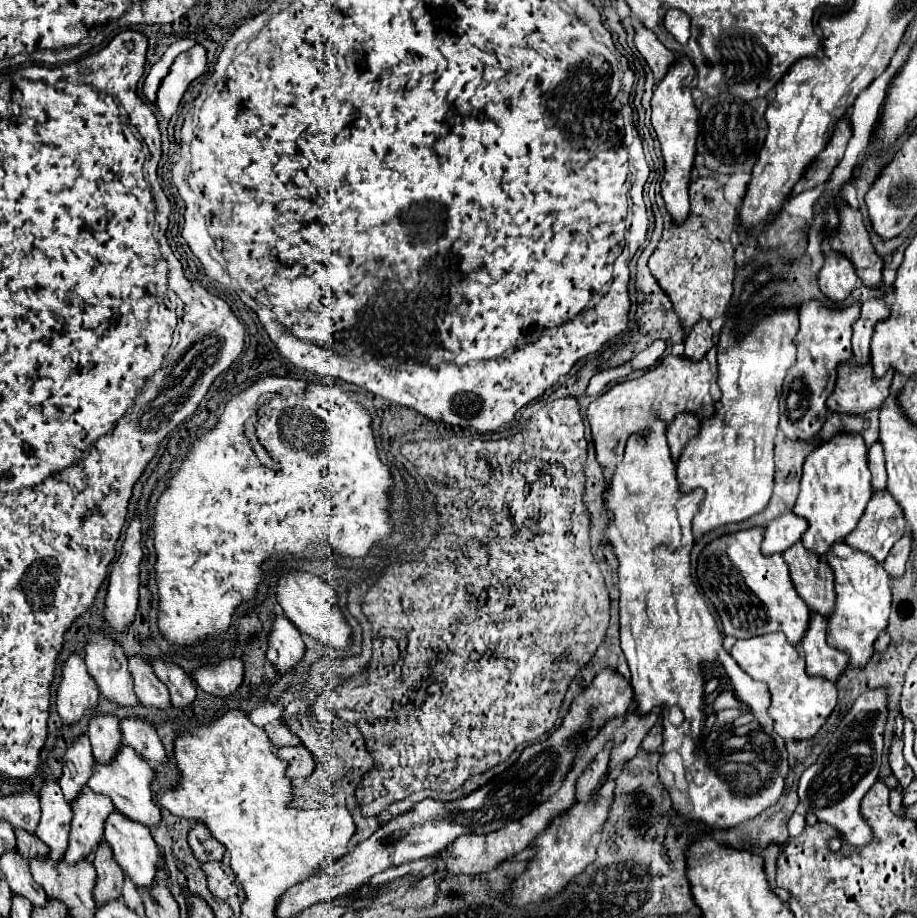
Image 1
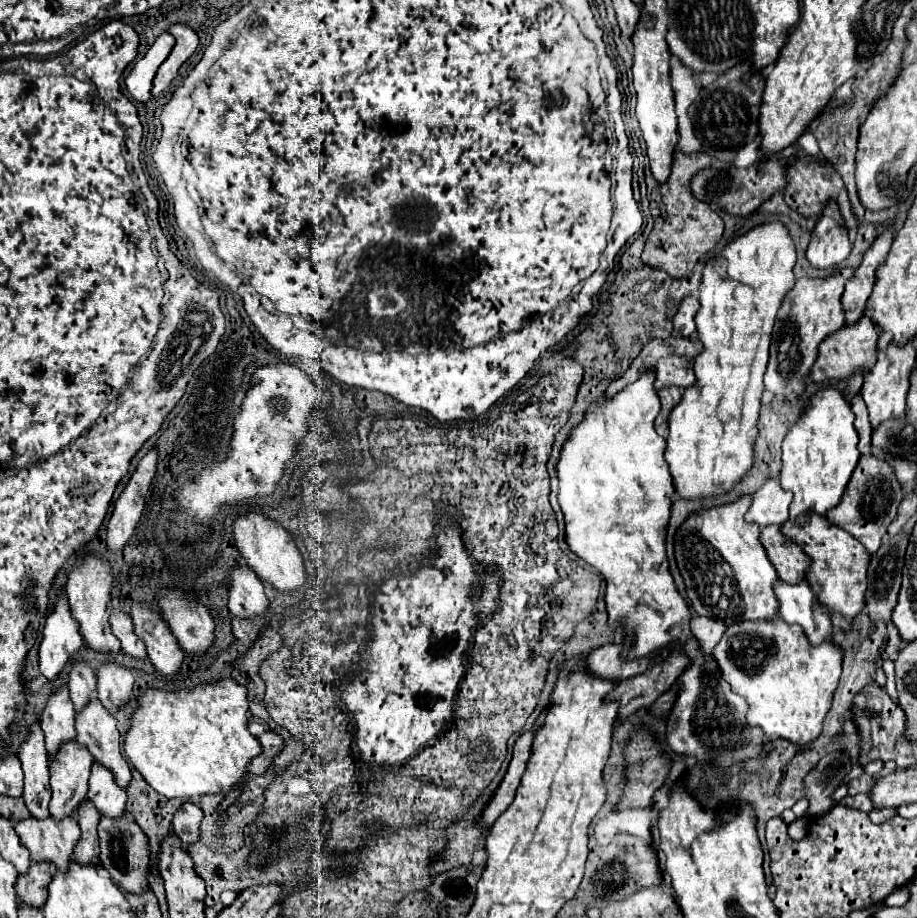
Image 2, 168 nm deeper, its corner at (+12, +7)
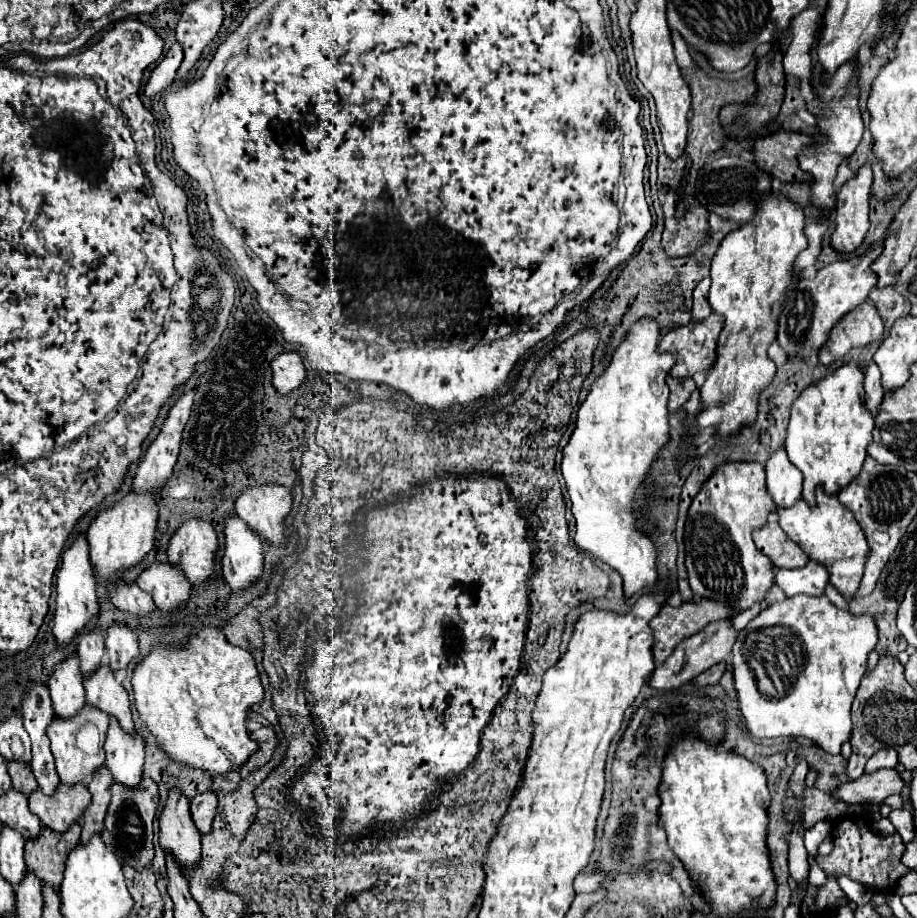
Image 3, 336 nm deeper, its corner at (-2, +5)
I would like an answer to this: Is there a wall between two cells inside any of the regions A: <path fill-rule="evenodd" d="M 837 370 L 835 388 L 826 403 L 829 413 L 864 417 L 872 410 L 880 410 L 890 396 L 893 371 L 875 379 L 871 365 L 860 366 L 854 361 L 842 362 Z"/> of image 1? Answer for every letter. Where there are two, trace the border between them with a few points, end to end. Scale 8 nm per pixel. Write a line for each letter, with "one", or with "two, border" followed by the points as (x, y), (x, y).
A: one

